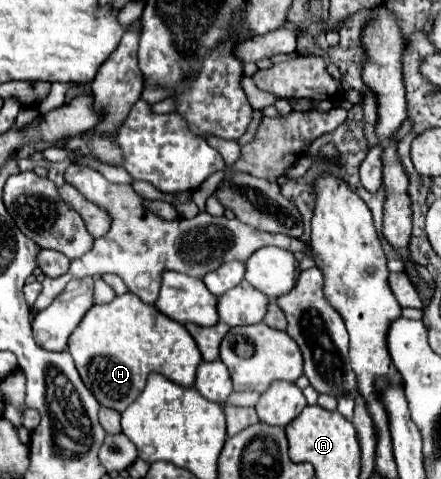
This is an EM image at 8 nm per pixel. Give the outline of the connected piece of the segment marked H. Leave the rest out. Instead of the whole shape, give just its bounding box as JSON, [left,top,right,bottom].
[68,292,202,412]

